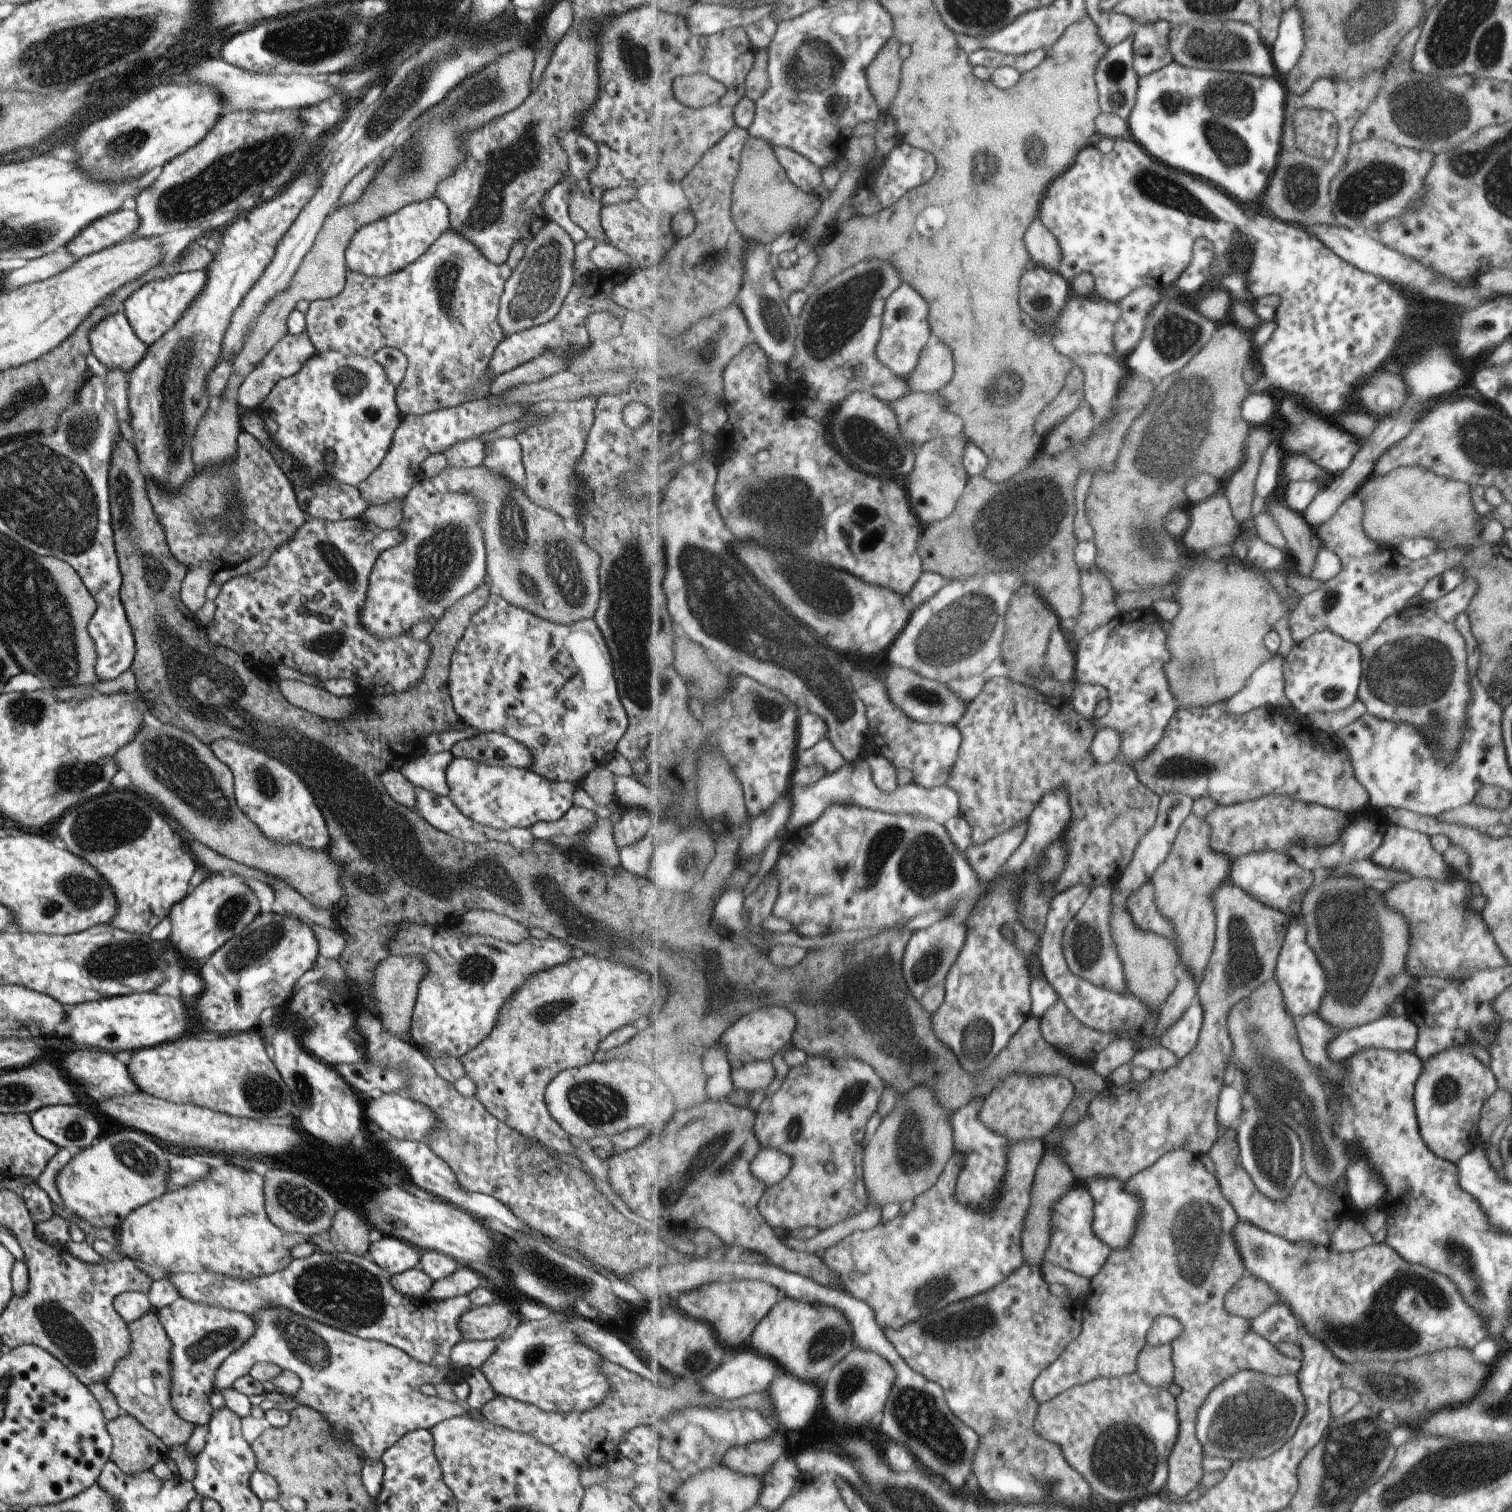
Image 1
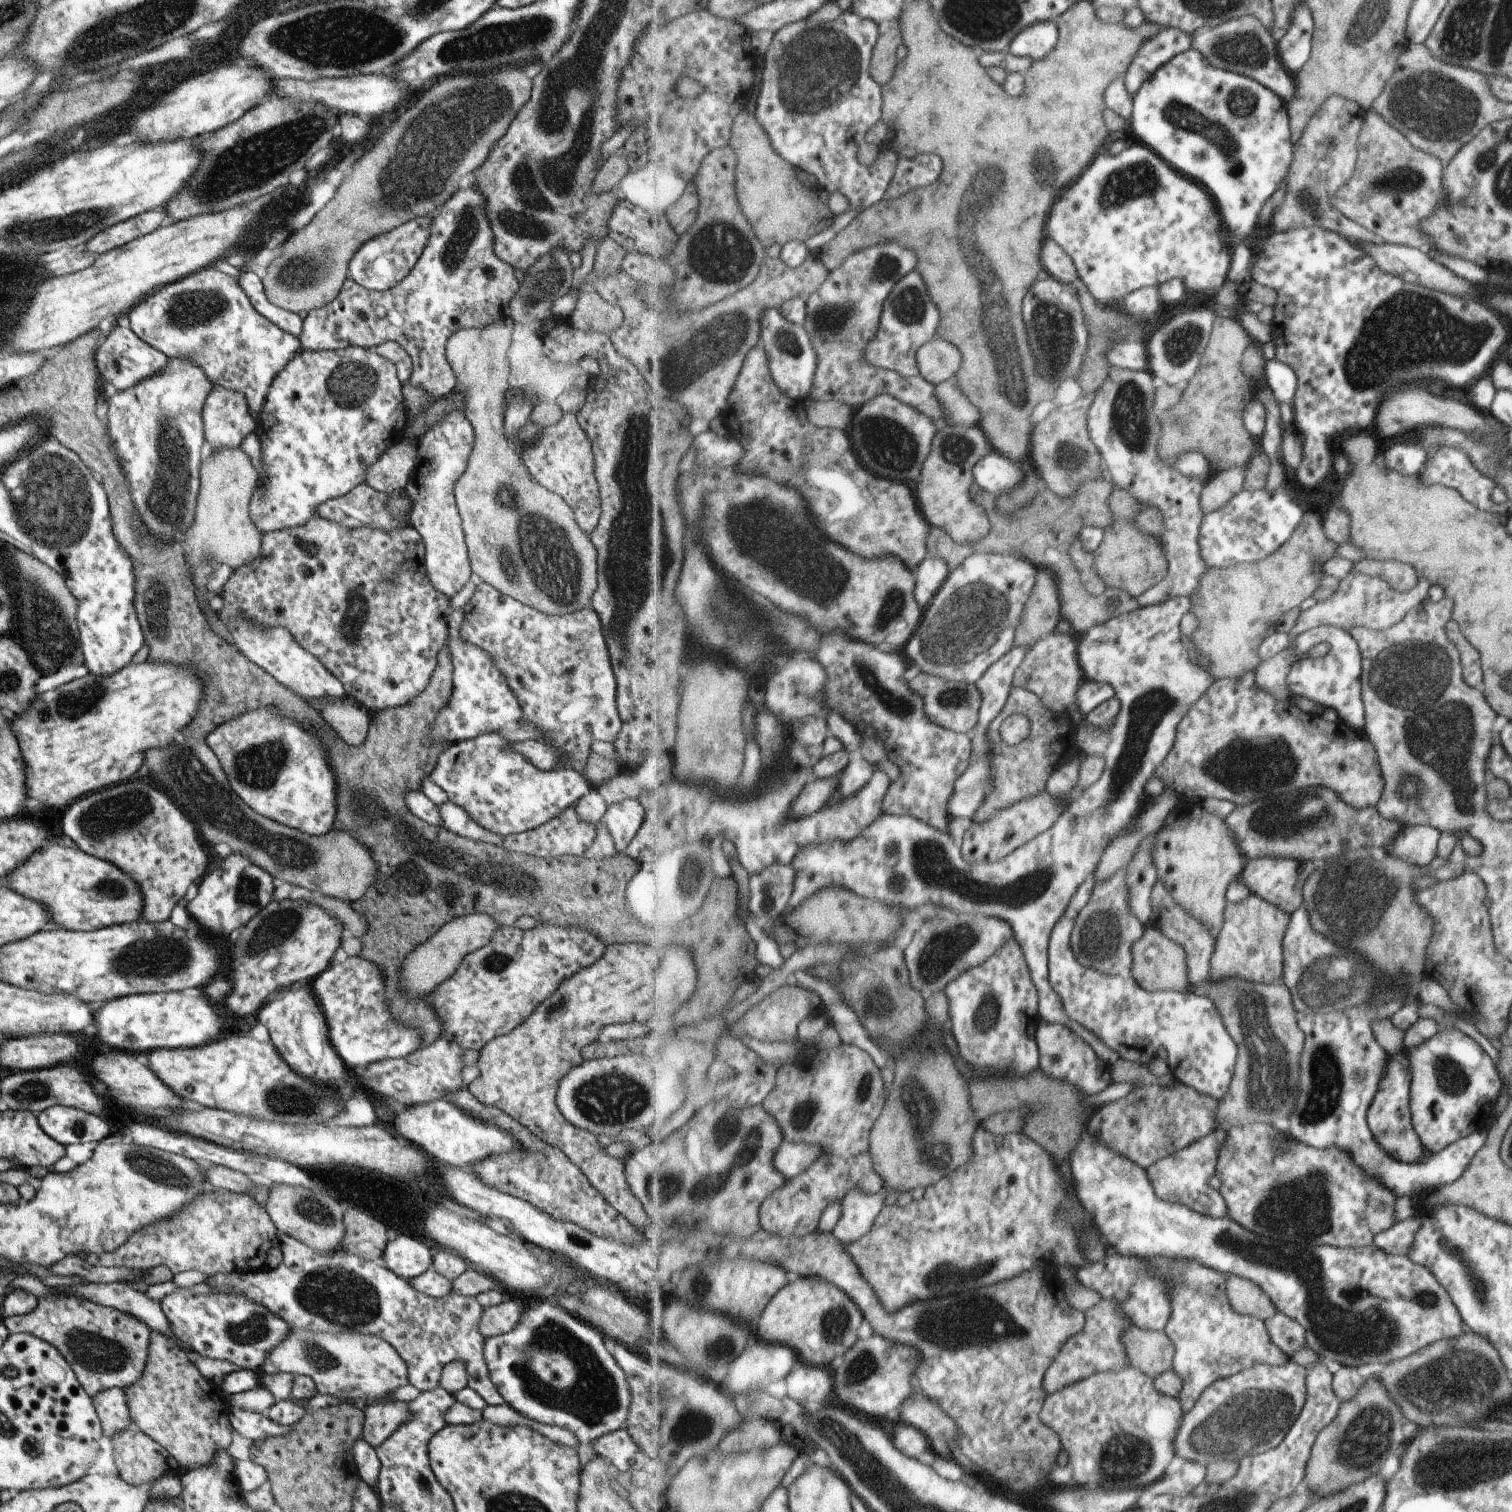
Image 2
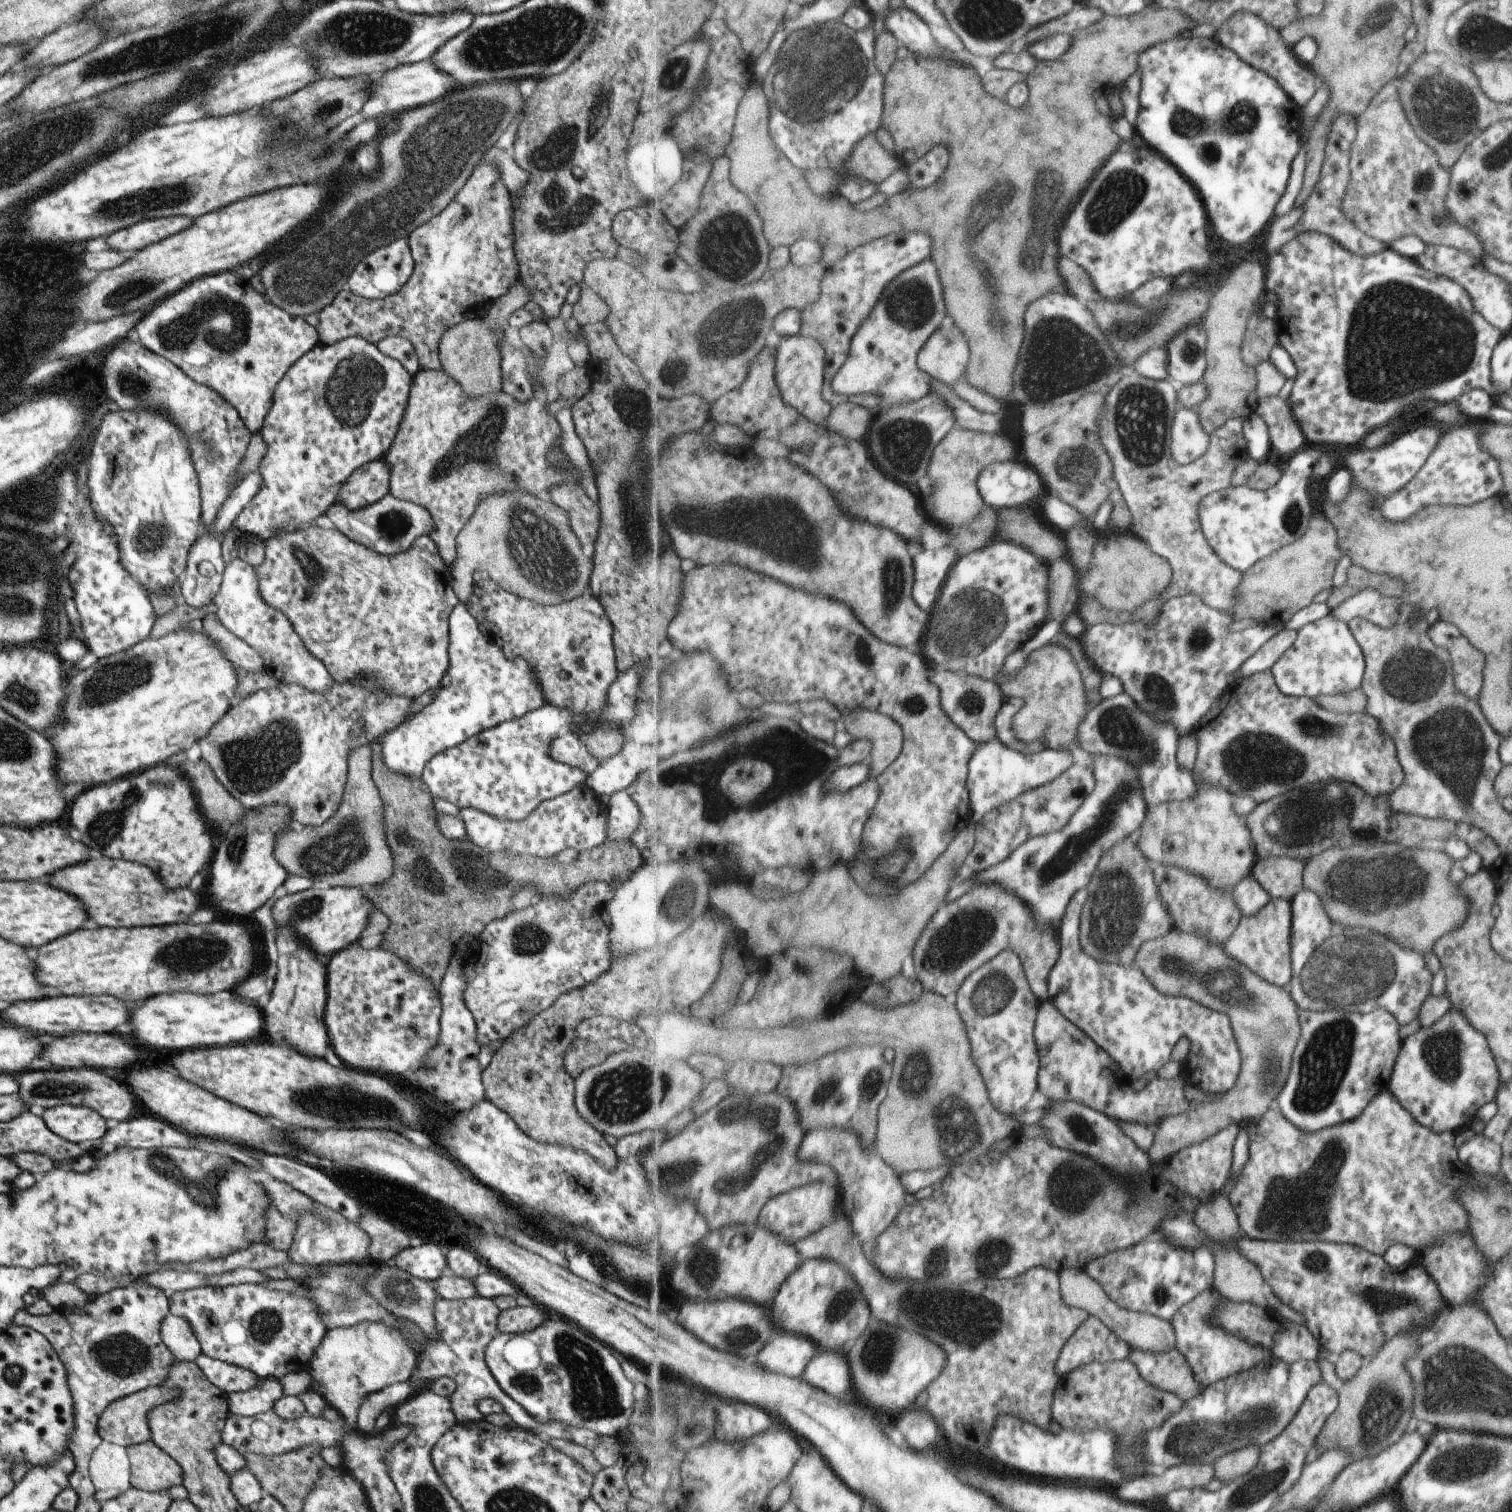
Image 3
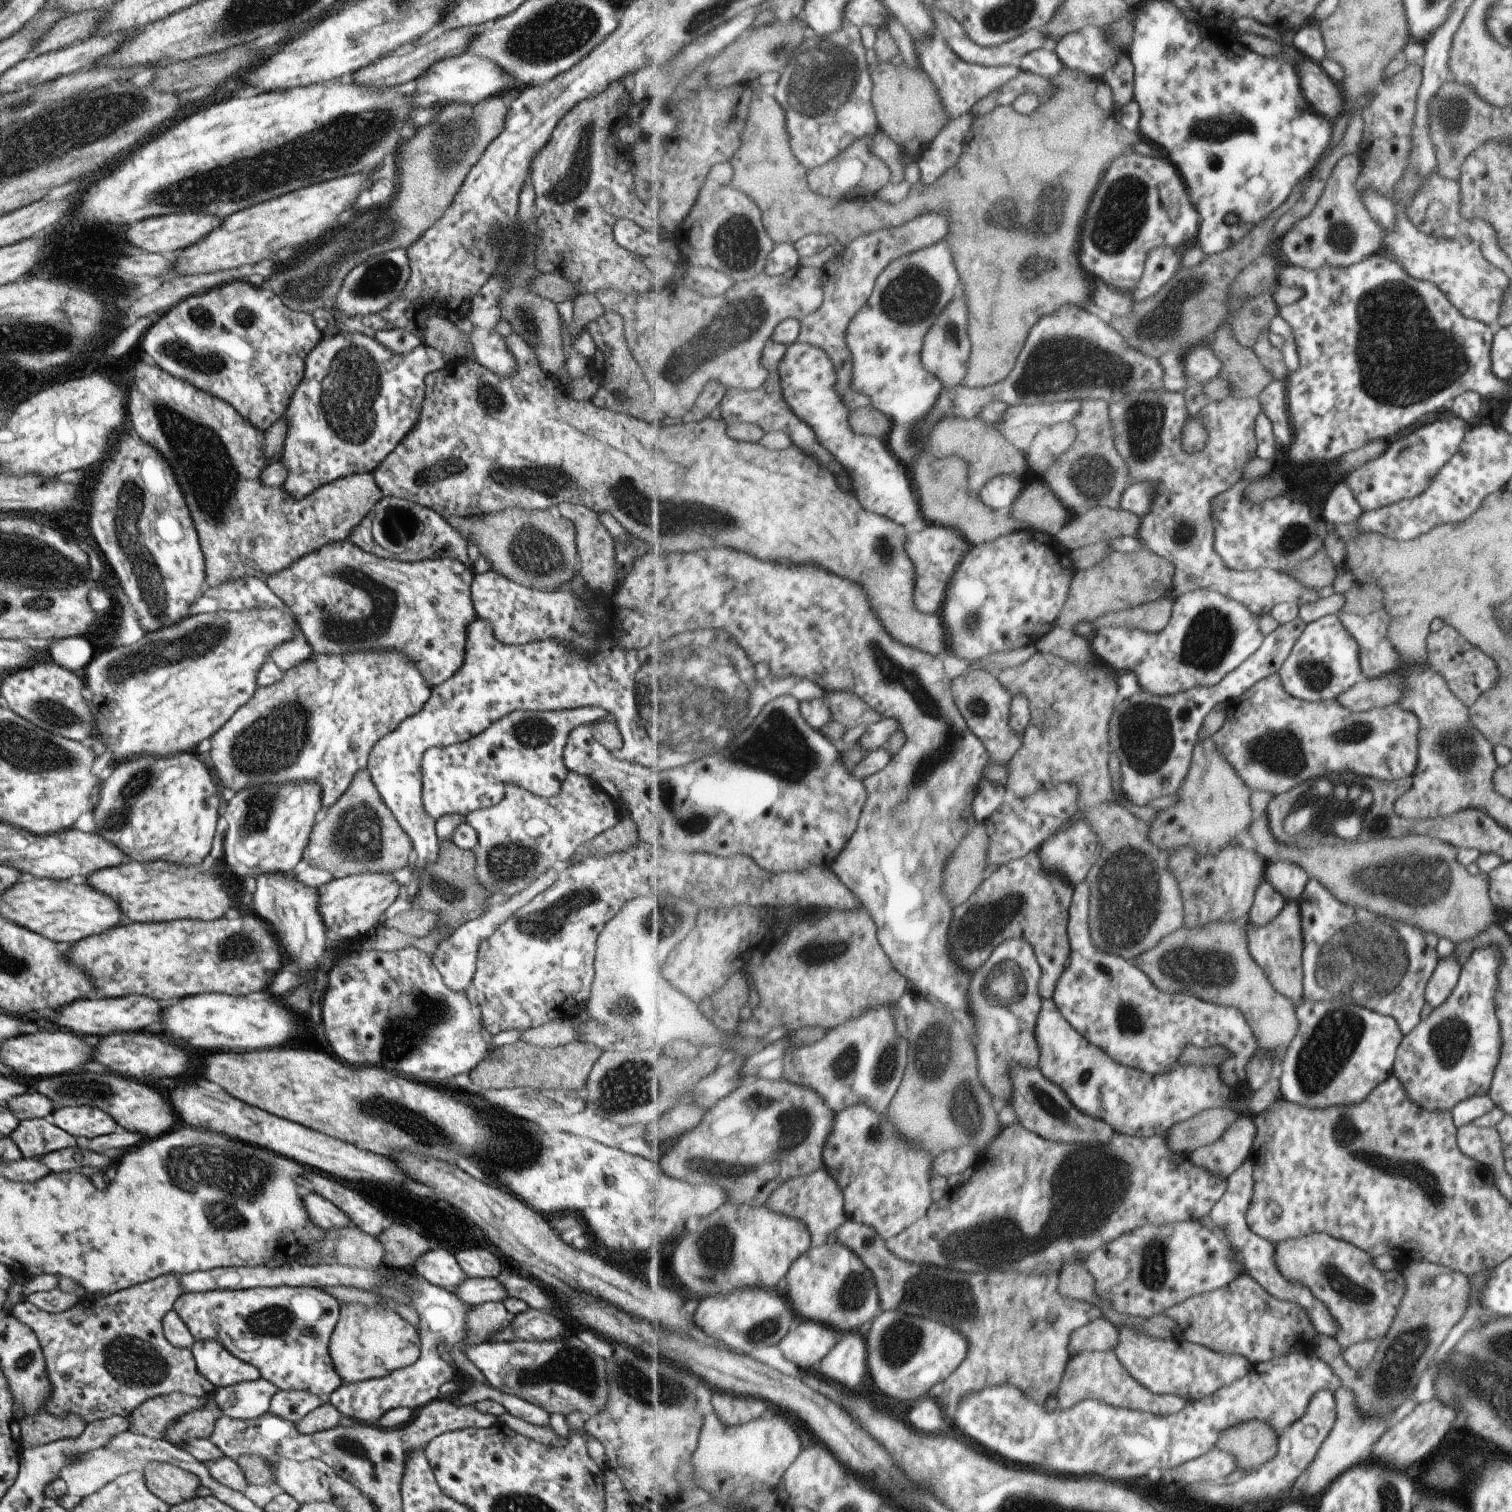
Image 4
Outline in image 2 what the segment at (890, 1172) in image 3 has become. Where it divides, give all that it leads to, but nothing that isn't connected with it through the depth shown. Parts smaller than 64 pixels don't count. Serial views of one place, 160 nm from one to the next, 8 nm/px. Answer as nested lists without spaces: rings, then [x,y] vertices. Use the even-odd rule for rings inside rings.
[[[783,1141],[774,1156],[774,1167],[787,1179],[797,1178],[823,1153],[822,1145]],[[855,1190],[849,1193],[844,1198],[842,1215],[834,1230],[836,1237],[848,1243],[868,1235],[885,1208],[883,1202],[882,1192],[869,1194]]]

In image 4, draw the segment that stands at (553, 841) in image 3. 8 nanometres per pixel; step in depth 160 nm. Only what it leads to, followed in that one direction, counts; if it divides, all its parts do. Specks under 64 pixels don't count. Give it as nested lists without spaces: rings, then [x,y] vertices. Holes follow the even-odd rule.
[[[569,770],[560,791],[550,797],[539,797],[512,784],[506,784],[504,791],[504,797],[496,805],[475,809],[465,816],[466,823],[477,835],[476,846],[472,850],[476,862],[475,876],[479,886],[489,891],[491,895],[497,893],[511,896],[521,892],[531,880],[543,874],[551,864],[565,862],[594,836],[615,826],[619,819],[618,801],[613,801],[589,777]]]

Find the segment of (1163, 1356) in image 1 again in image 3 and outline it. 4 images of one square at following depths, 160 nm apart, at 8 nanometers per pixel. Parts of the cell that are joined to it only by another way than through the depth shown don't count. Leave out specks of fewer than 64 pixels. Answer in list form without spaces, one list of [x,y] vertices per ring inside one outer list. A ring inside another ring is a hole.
[[[1070,1268],[1060,1272],[1060,1291],[1067,1305],[1085,1309],[1094,1317],[1099,1317],[1103,1324],[1113,1331],[1119,1339],[1128,1342],[1133,1350],[1141,1349],[1148,1353],[1168,1353],[1176,1348],[1176,1334],[1171,1321],[1132,1311],[1117,1304],[1109,1298],[1105,1289],[1094,1278],[1089,1276],[1086,1269]]]

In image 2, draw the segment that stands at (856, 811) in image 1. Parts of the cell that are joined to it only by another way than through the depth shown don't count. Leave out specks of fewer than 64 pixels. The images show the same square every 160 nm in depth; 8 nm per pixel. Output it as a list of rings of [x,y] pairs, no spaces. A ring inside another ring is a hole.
[[[1184,596],[1172,598],[1158,605],[1139,606],[1130,613],[1123,613],[1095,625],[1081,635],[1079,662],[1083,665],[1084,675],[1091,681],[1112,684],[1117,691],[1115,697],[1122,705],[1110,729],[1092,727],[1092,724],[1085,720],[1079,724],[1076,734],[1078,745],[1084,754],[1105,757],[1106,769],[1098,781],[1074,798],[1047,832],[1015,849],[1003,860],[971,865],[963,858],[962,847],[951,834],[940,831],[927,821],[914,816],[882,813],[853,840],[835,839],[820,845],[805,845],[798,850],[798,855],[792,860],[793,868],[796,869],[796,881],[787,912],[795,910],[812,895],[817,895],[827,887],[841,887],[862,897],[883,901],[905,914],[925,904],[938,904],[939,910],[945,908],[959,911],[966,916],[983,915],[1006,920],[1012,924],[1015,939],[1022,946],[1032,979],[1038,988],[1038,1013],[1041,1022],[1069,1027],[1087,1040],[1107,1064],[1116,1063],[1120,1059],[1119,1053],[1110,1049],[1086,1026],[1074,1021],[1067,1014],[1059,993],[1052,987],[1048,957],[1050,940],[1055,926],[1065,914],[1079,886],[1093,878],[1094,872],[1098,870],[1106,848],[1121,832],[1125,833],[1125,830],[1128,830],[1132,820],[1140,817],[1143,806],[1148,805],[1145,802],[1146,786],[1157,772],[1158,766],[1174,749],[1182,718],[1206,690],[1215,684],[1212,675],[1206,668],[1195,664],[1186,645],[1179,640],[1181,616],[1190,612],[1191,607],[1191,598]]]

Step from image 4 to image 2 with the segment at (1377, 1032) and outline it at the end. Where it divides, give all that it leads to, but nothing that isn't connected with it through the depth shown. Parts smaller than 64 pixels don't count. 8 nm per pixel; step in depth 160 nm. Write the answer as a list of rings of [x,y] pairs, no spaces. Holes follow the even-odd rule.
[[[1393,999],[1383,1003],[1379,1007],[1365,1005],[1361,1008],[1351,1007],[1339,1012],[1310,1013],[1303,1014],[1299,1019],[1299,1026],[1307,1033],[1307,1044],[1303,1049],[1302,1058],[1302,1091],[1299,1093],[1299,1102],[1296,1104],[1295,1112],[1289,1117],[1289,1133],[1295,1140],[1315,1147],[1326,1149],[1335,1147],[1345,1151],[1354,1161],[1362,1173],[1367,1177],[1374,1177],[1381,1187],[1391,1191],[1394,1197],[1409,1196],[1413,1190],[1424,1188],[1436,1188],[1438,1186],[1451,1184],[1460,1177],[1472,1162],[1474,1154],[1481,1150],[1486,1142],[1486,1130],[1472,1132],[1462,1139],[1451,1143],[1443,1151],[1437,1154],[1428,1154],[1427,1160],[1419,1163],[1401,1163],[1392,1159],[1374,1140],[1367,1124],[1366,1115],[1370,1104],[1373,1102],[1375,1091],[1378,1090],[1379,1079],[1382,1079],[1383,1067],[1386,1067],[1386,1058],[1389,1056],[1375,1042],[1369,1024],[1379,1019],[1389,1018],[1394,1012],[1402,1007],[1401,999]]]

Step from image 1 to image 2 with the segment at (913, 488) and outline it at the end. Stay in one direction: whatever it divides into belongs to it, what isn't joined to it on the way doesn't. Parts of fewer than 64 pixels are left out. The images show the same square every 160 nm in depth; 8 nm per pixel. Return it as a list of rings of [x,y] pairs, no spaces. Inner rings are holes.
[[[947,424],[939,427],[931,452],[925,459],[916,488],[920,510],[931,526],[946,529],[957,544],[973,545],[990,533],[992,524],[987,511],[974,499],[972,488],[974,466],[993,451],[997,452],[978,425],[960,427]]]

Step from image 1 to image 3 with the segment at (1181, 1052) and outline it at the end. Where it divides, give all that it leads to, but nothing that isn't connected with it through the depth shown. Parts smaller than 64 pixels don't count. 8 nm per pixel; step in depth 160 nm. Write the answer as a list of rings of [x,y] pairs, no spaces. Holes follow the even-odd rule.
[[[1082,888],[1071,899],[1066,915],[1062,918],[1058,932],[1062,954],[1050,974],[1049,1000],[1071,1021],[1085,1031],[1101,1048],[1120,1064],[1120,1067],[1133,1079],[1138,1079],[1145,1072],[1157,1072],[1171,1060],[1177,1040],[1188,1038],[1190,1047],[1188,1057],[1182,1064],[1182,1075],[1187,1082],[1202,1092],[1223,1096],[1237,1086],[1242,1072],[1242,1051],[1234,1033],[1230,1016],[1217,1008],[1207,1007],[1195,999],[1179,995],[1167,995],[1155,988],[1146,973],[1139,966],[1110,965],[1095,960],[1082,947],[1082,919],[1085,906],[1089,902],[1090,888]]]

